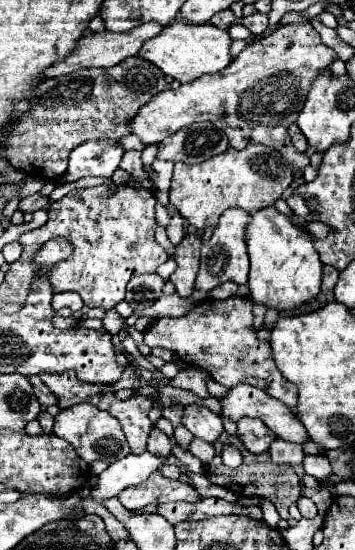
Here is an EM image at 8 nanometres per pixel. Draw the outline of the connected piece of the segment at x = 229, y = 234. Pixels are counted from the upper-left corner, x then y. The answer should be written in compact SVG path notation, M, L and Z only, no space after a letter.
M226 209L220 215L218 227L214 229L214 235L202 243L202 257L200 257L200 273L196 277L196 289L192 293L194 301L200 301L206 297L210 289L216 285L222 285L226 281L234 281L240 285L248 283L248 249L246 249L246 227L250 223L250 213L244 209Z

